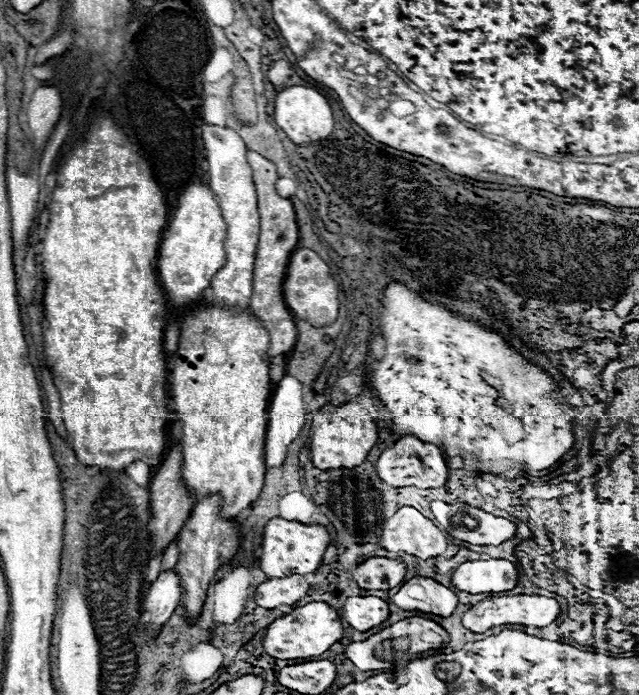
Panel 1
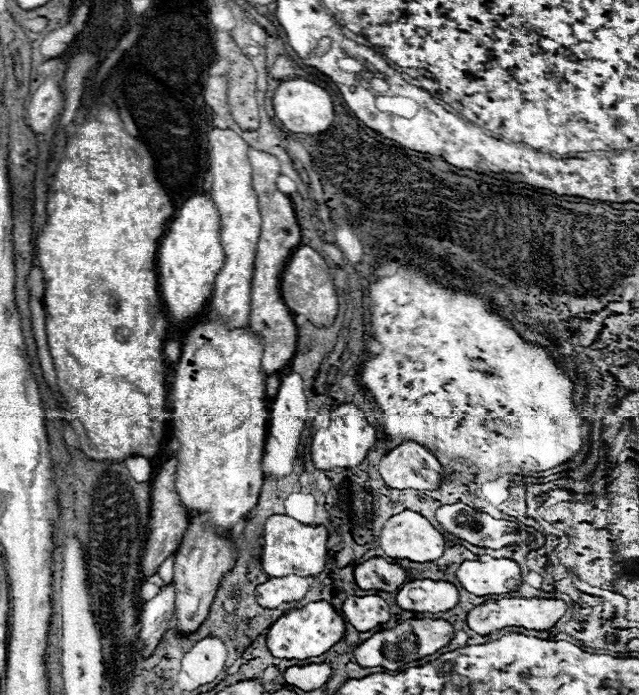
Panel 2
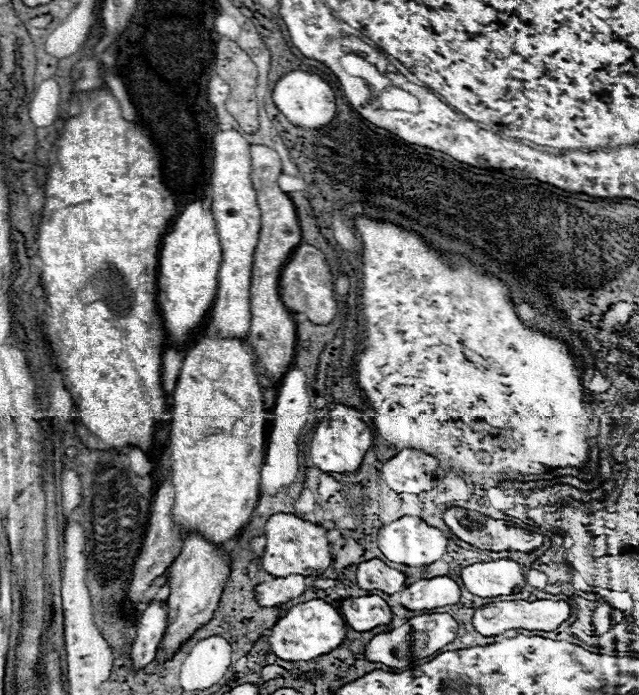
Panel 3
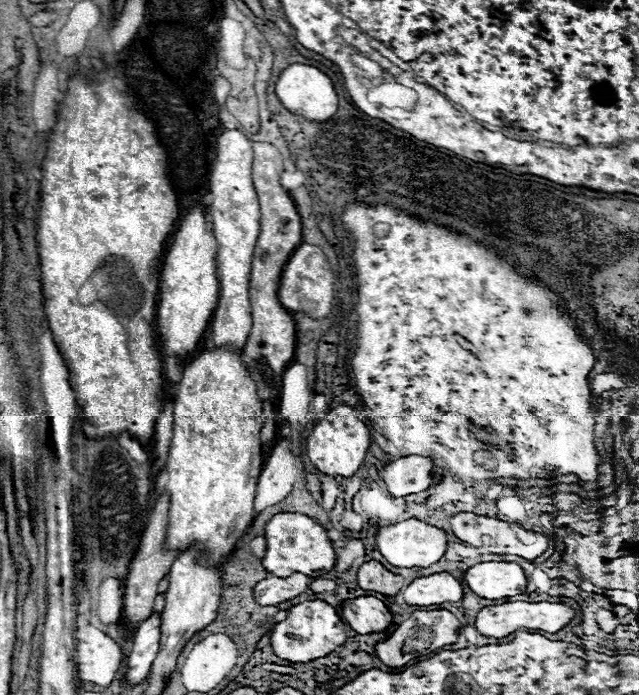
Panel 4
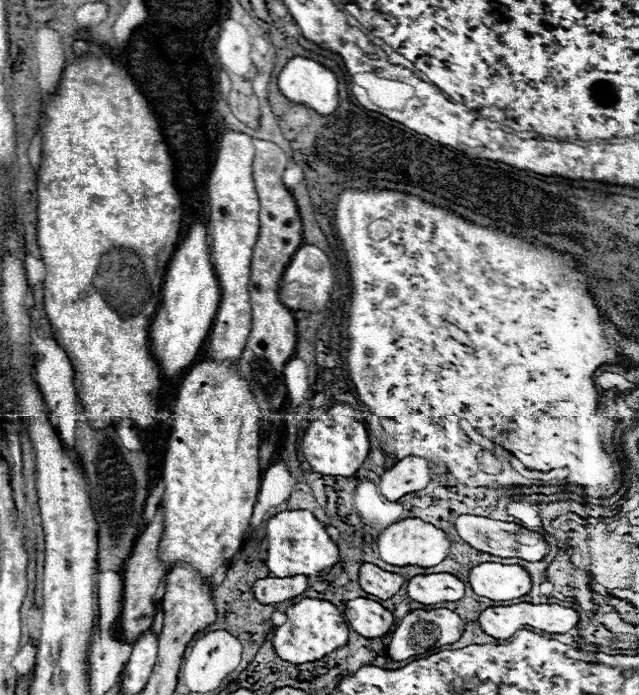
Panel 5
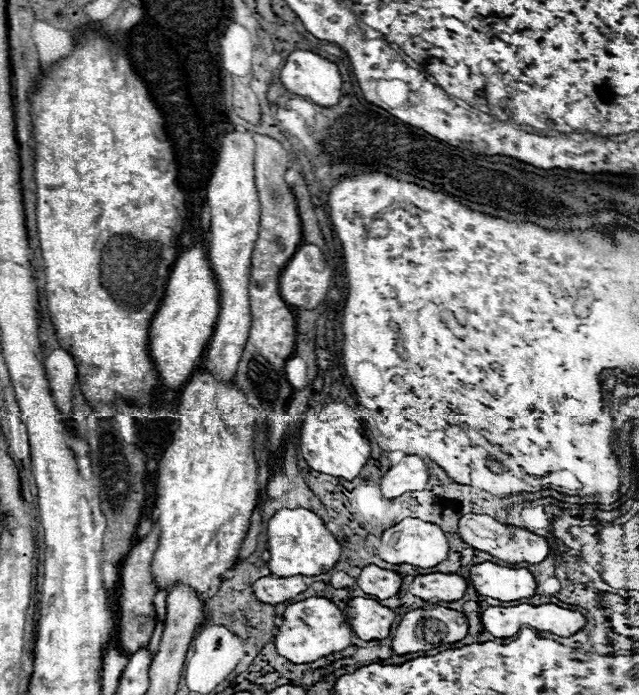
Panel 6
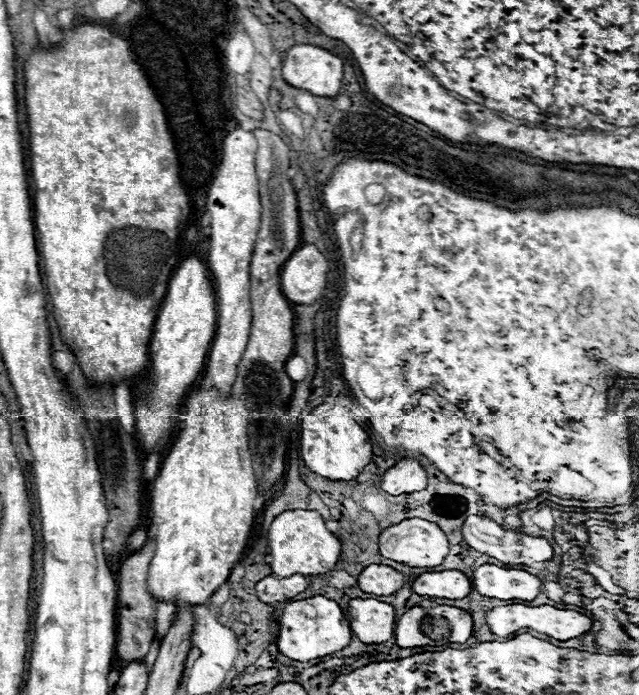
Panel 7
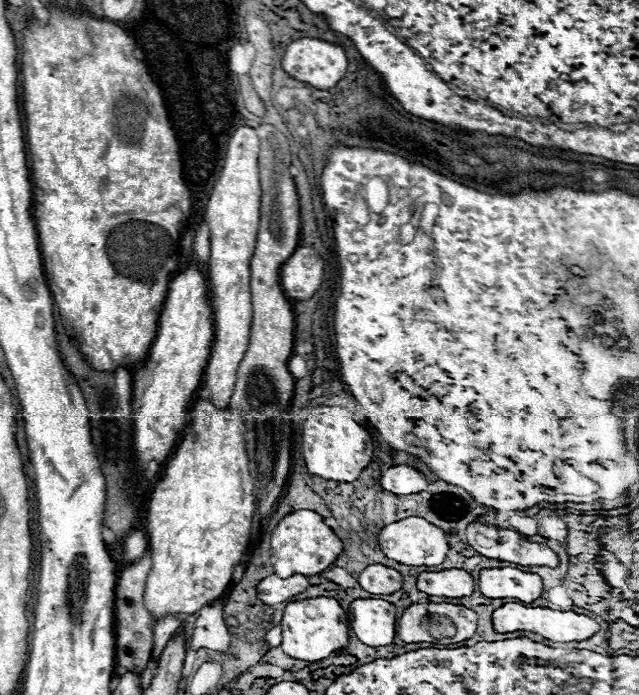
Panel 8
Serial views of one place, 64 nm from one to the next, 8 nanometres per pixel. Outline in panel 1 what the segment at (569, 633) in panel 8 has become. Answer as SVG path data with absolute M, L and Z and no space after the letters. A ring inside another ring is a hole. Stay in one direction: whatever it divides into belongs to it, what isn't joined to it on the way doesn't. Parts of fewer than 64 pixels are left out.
M518 594L518 596L500 596L500 598L486 598L478 604L474 604L464 616L462 616L462 624L464 628L468 628L470 632L482 634L494 626L504 626L504 624L520 624L520 626L534 626L534 628L544 628L548 624L552 624L558 616L560 616L560 602L554 598L546 598L546 596L526 596L526 594Z

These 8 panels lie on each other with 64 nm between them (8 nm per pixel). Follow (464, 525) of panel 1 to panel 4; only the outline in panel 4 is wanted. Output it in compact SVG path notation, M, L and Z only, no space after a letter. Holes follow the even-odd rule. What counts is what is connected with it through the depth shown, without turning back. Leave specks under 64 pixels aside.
M460 512L450 520L450 524L452 524L454 534L462 542L466 542L474 548L480 548L482 552L488 552L488 554L514 554L514 556L522 556L526 560L534 560L548 548L546 536L542 536L538 532L532 532L532 530L526 530L520 524L502 522L502 520L496 520L496 518L476 516L476 514L470 514L470 512Z

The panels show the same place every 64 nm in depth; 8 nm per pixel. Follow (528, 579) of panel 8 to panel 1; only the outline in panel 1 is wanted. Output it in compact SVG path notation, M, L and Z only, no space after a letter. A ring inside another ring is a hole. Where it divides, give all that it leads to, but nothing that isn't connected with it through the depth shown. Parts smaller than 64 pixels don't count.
M490 558L490 560L474 560L462 562L454 574L452 584L470 594L490 594L490 592L504 592L518 586L518 568L516 564L504 558Z

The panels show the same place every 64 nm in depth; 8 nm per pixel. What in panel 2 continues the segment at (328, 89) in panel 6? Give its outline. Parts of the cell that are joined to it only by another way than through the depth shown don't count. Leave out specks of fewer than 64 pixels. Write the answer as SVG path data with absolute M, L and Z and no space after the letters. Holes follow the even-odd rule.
M306 78L282 80L278 84L278 88L274 90L272 102L274 102L276 116L284 122L284 126L290 132L296 132L296 134L310 134L310 136L320 134L320 132L326 132L330 128L330 124L334 122L332 96L326 92L324 86L320 86L312 80L306 80Z

